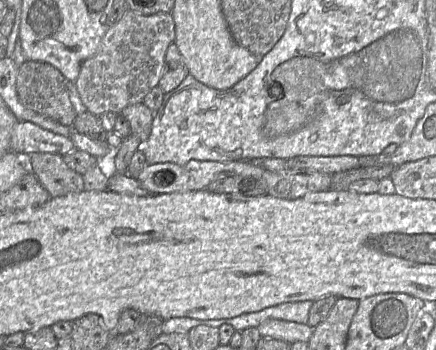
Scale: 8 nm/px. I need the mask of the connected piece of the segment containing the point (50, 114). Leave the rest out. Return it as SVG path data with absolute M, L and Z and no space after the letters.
M25 61L19 67L16 79L16 90L21 104L55 122L71 127L77 113L69 97L69 81L52 65L41 61Z

